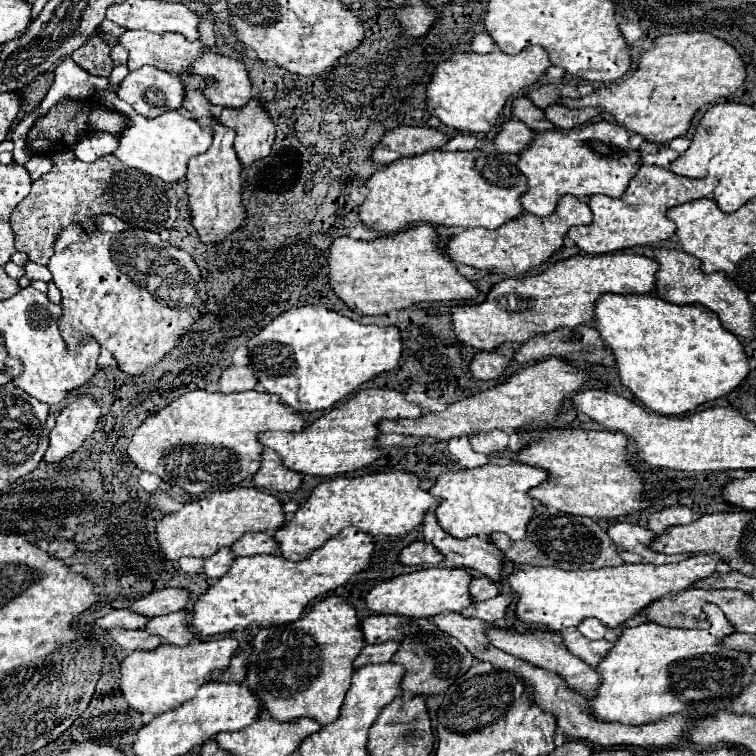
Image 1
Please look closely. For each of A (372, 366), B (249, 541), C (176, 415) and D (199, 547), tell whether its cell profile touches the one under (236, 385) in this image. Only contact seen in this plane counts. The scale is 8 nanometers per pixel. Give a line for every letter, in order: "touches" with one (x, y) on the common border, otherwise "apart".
A: touches (254, 373)
B: apart
C: touches (236, 391)
D: apart

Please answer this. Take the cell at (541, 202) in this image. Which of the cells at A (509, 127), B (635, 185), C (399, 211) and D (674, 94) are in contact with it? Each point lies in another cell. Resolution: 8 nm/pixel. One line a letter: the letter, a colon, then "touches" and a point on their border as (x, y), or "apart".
A: touches (528, 143)
B: touches (622, 193)
C: touches (526, 186)
D: touches (623, 127)

